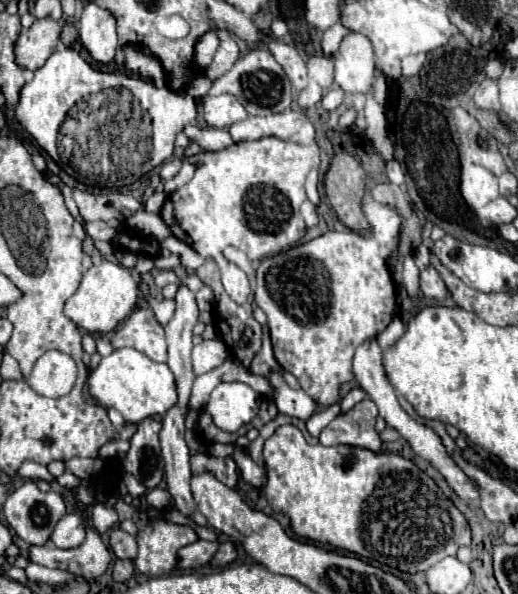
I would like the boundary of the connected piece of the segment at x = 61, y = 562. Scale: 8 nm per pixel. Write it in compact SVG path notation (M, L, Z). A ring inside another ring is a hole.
M88 528L86 540L78 548L62 550L52 542L44 546L30 546L30 562L42 564L46 568L60 568L84 578L100 578L110 564L110 550L94 528Z

